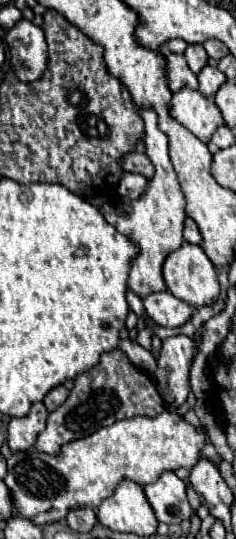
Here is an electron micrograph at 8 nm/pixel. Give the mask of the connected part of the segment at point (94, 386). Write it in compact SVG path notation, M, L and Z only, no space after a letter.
M115 348L111 352L105 352L97 366L75 378L75 388L71 390L67 402L49 414L47 428L39 434L35 446L41 452L57 454L59 446L71 440L85 438L99 428L135 416L155 418L157 414L161 414L161 410L165 410L165 406L151 376L141 372L119 348Z

